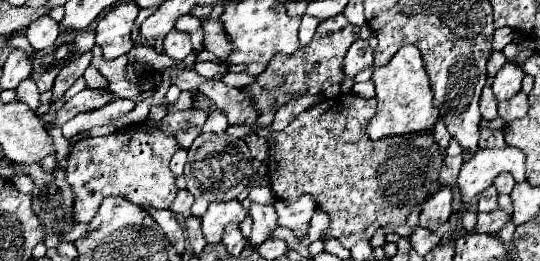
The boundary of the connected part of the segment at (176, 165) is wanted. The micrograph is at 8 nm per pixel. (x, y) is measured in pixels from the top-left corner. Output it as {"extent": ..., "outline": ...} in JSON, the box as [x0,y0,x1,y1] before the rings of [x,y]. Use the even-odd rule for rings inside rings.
{"extent":[170,148,186,176],"outline":[[[180,148],[180,150],[172,156],[172,160],[170,160],[170,170],[174,172],[174,176],[180,176],[180,174],[182,174],[184,164],[186,164],[186,150]]]}

